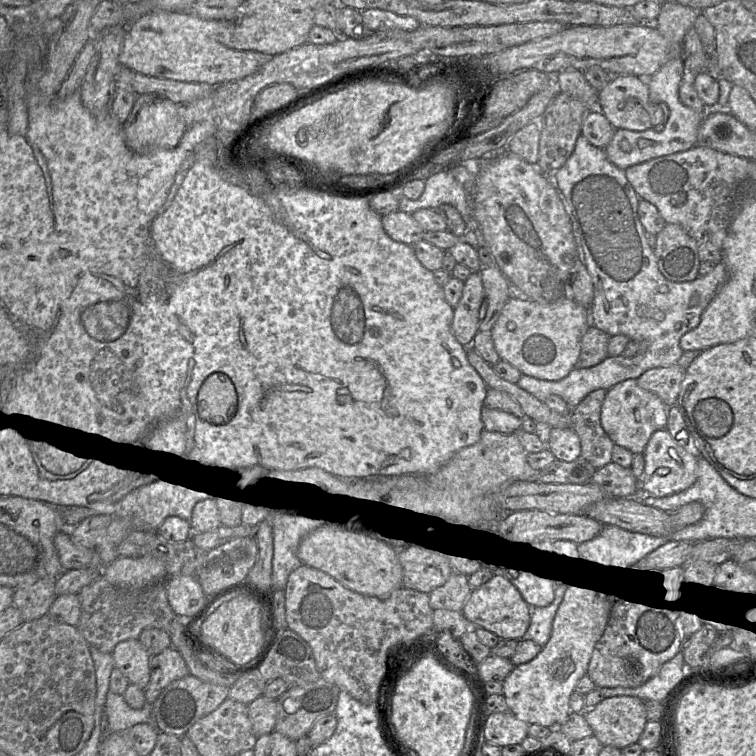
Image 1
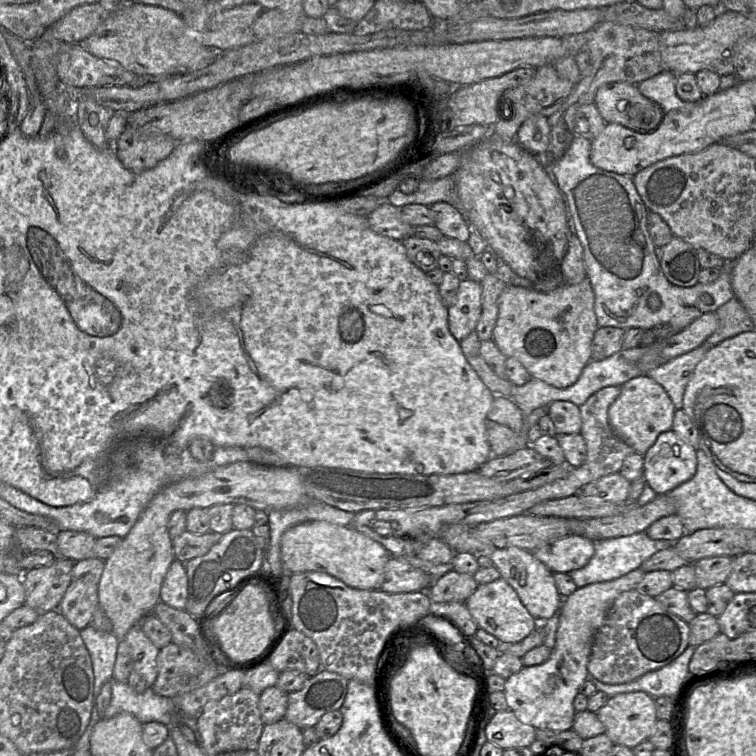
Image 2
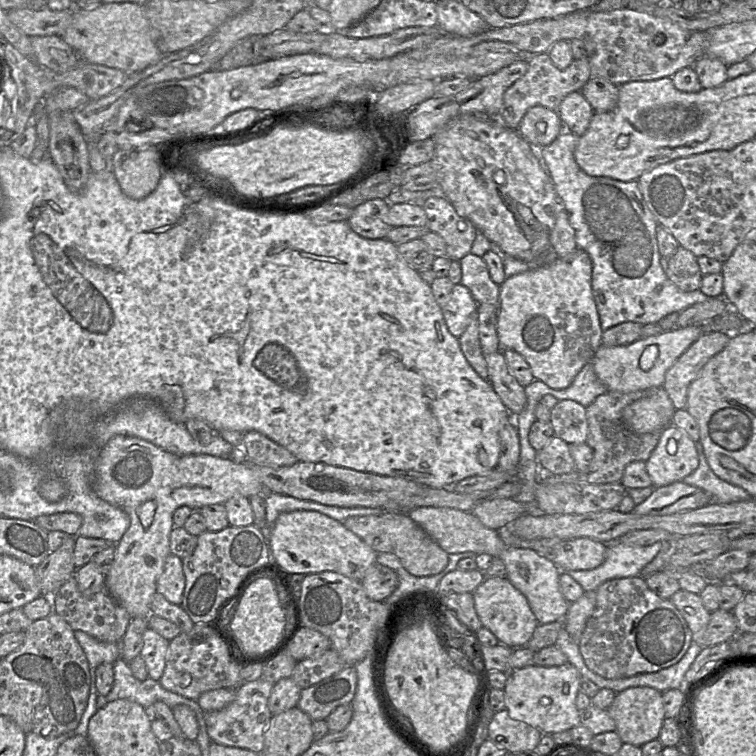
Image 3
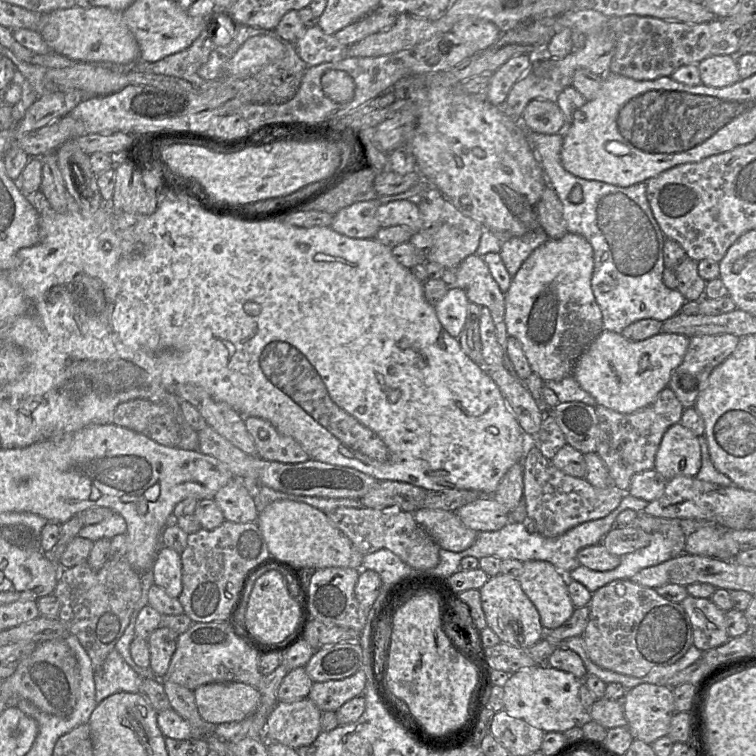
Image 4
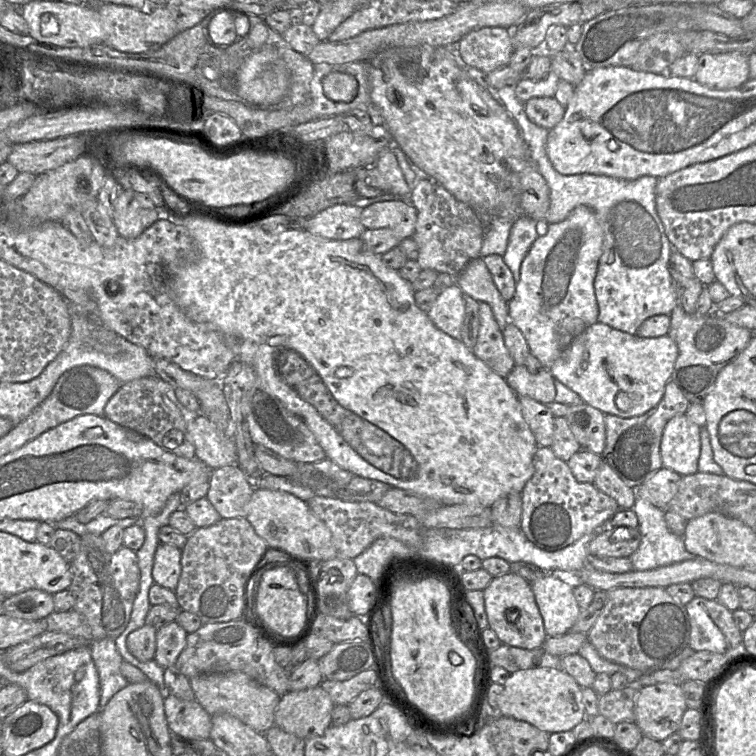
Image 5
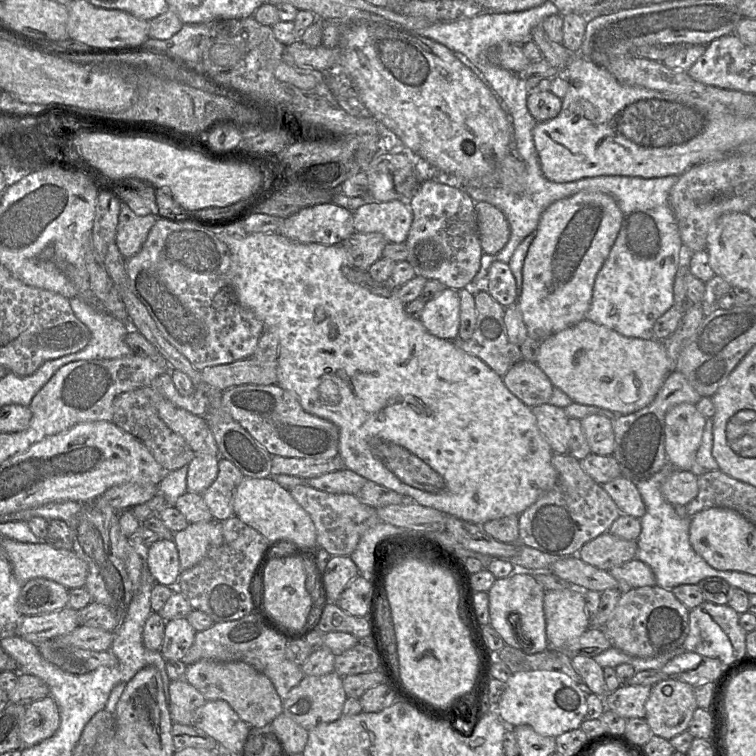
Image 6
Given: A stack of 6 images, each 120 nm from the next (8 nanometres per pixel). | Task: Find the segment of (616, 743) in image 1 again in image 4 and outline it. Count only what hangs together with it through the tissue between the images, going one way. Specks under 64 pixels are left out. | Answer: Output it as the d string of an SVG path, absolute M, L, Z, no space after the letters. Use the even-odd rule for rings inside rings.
M643 683L627 690L622 702L627 727L634 739L651 745L668 735L676 713L672 688Z

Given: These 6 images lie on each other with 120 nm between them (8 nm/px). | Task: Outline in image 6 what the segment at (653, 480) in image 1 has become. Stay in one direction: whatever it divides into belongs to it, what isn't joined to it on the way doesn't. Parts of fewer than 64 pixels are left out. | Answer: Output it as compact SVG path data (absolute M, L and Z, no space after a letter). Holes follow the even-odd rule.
M691 403L677 404L666 413L665 452L667 462L676 469L695 471L696 453L707 419Z

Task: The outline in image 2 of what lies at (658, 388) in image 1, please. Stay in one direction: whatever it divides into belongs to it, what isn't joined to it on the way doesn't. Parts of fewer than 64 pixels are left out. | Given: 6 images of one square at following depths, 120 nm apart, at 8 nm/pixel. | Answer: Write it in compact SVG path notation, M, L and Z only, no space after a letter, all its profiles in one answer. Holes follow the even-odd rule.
M700 345L660 365L648 374L665 389L675 409L682 409L687 383L691 379L695 367L709 349Z

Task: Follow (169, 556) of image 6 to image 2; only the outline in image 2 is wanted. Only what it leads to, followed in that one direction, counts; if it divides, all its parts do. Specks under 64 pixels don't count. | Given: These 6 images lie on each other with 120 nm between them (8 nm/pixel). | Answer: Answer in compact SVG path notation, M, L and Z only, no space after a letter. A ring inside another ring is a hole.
M174 560L170 565L160 589L160 601L185 610L188 593L188 577L184 563Z

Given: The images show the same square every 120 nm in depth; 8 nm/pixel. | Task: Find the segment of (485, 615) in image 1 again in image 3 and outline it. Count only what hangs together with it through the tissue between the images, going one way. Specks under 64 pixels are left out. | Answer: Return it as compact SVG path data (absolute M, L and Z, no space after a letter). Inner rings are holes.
M486 577L473 591L476 612L483 627L490 630L503 644L510 648L521 648L532 638L538 621L527 598L513 586L507 577Z

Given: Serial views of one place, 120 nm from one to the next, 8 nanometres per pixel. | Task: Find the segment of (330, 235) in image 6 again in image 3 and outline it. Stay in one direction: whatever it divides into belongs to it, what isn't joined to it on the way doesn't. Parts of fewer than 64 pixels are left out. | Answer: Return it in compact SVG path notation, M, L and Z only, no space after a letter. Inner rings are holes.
M371 199L353 209L348 219L351 229L367 239L385 239L393 228L386 223L390 206L384 199Z

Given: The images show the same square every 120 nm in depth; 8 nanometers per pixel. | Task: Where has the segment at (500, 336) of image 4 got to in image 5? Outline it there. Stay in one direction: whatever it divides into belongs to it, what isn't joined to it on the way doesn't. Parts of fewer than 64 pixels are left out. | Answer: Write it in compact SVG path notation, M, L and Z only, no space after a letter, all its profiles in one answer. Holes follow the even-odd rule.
M483 258L471 260L456 277L456 284L463 293L478 302L486 302L490 305L498 326L503 332L509 323L508 302L498 291Z

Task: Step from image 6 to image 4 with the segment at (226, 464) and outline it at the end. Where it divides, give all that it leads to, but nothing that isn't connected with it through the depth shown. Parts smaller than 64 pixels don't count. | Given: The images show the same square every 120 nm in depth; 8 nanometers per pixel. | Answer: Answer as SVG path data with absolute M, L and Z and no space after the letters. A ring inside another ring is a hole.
M234 477L214 496L224 519L233 523L256 522L258 512L254 499L243 485L243 478Z

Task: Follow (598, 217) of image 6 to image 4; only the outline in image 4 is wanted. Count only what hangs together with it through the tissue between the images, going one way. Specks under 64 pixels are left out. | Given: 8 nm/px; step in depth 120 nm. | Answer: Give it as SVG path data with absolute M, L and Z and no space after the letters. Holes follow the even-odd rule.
M567 232L562 238L548 239L543 244L538 246L535 250L533 250L528 258L523 262L516 275L512 278L510 287L505 293L505 323L508 336L513 336L519 340L524 354L530 364L530 368L544 381L559 381L566 376L572 375L573 368L580 356L586 351L591 342L604 329L602 324L602 312L595 300L591 286L593 270L594 251L592 245L582 235Z

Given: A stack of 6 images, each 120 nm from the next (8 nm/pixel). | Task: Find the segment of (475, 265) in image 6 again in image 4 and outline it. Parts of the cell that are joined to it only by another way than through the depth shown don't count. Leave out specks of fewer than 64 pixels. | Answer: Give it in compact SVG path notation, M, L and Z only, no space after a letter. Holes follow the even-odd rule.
M439 190L424 191L417 206L423 220L419 232L432 243L431 251L426 257L427 262L436 262L447 269L456 269L466 257L476 253L484 231L482 224L463 215Z

